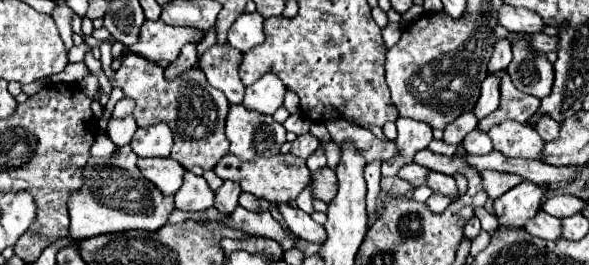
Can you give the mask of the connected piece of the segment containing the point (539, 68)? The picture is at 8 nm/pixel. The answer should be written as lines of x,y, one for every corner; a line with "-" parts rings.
519,33
517,41
513,41
513,61
509,63
507,73
519,91
543,99
551,93
553,65
547,61
545,53
529,49
527,41
527,33

